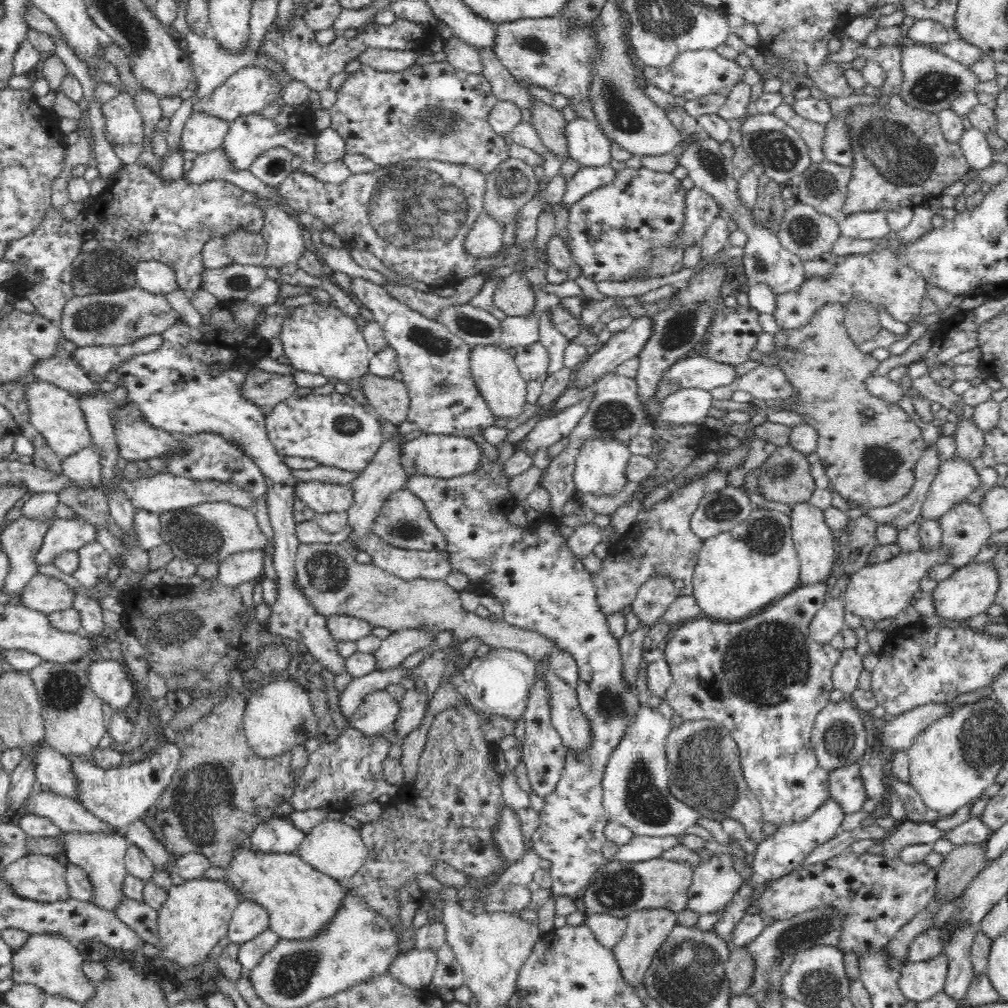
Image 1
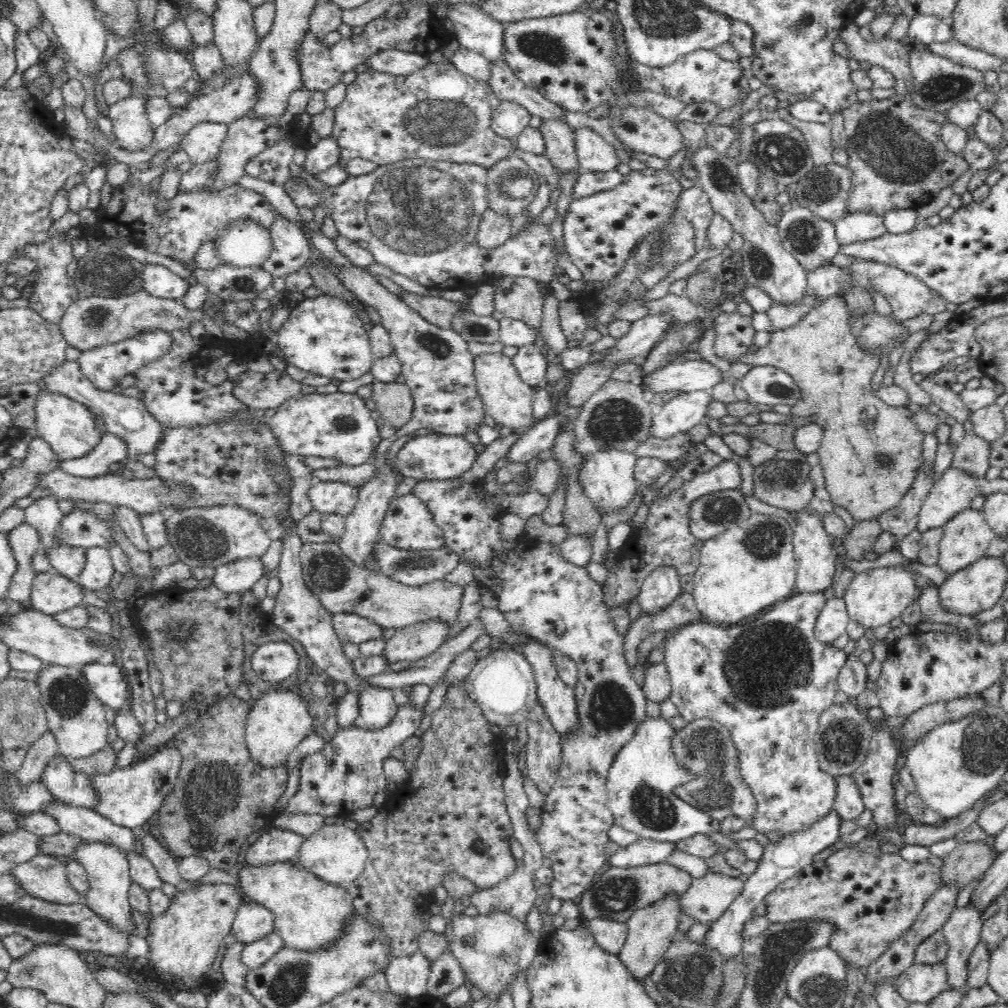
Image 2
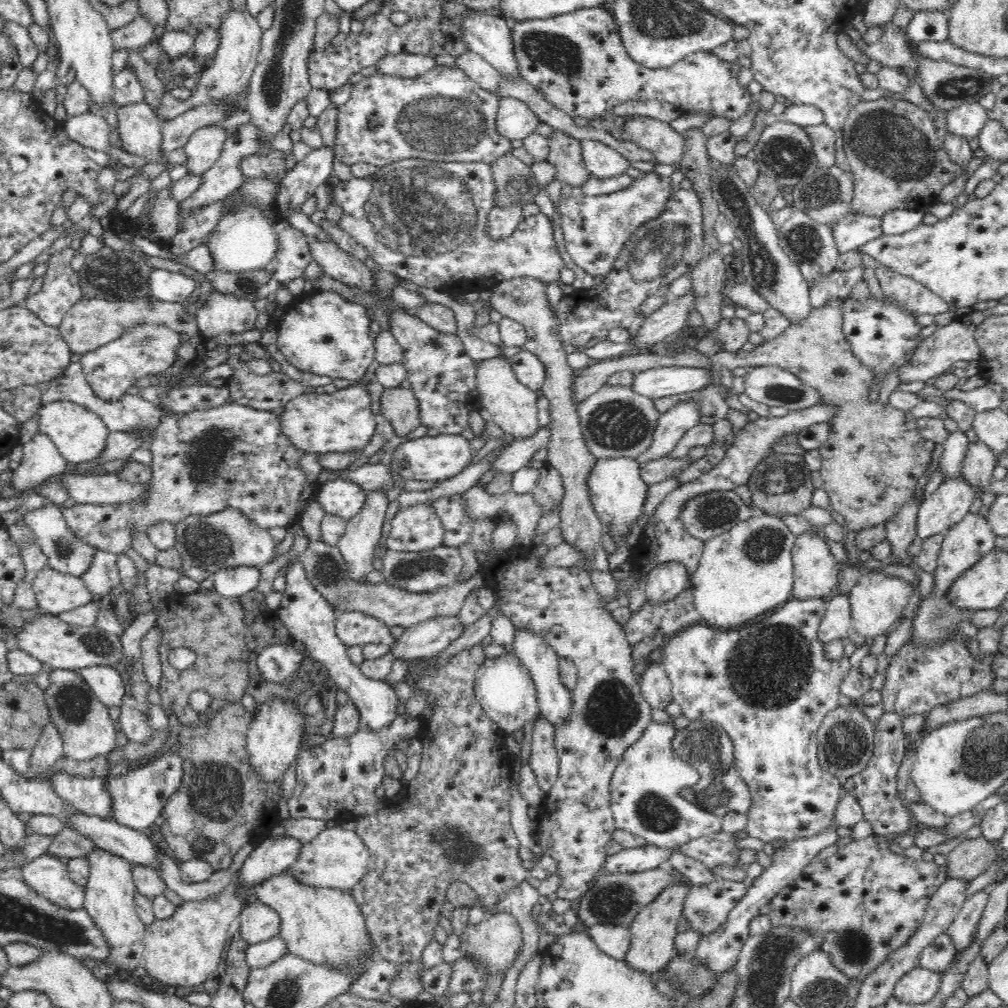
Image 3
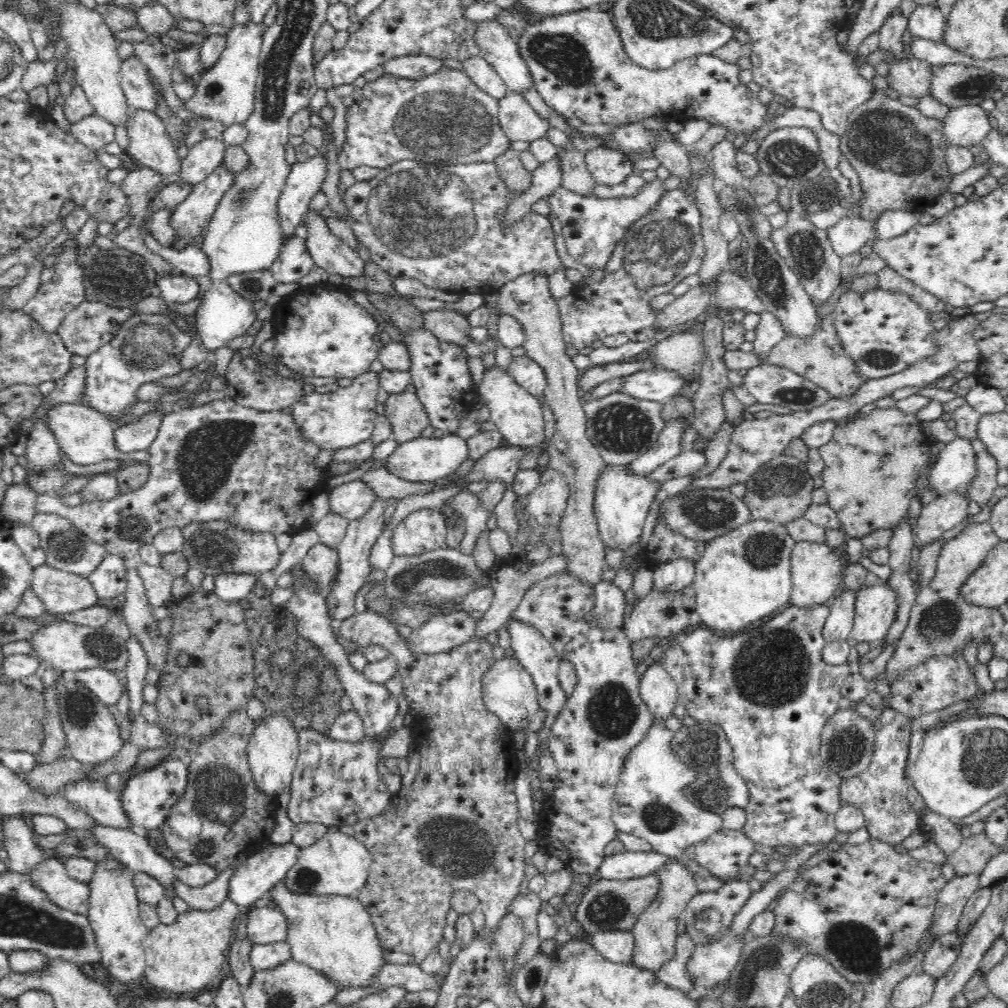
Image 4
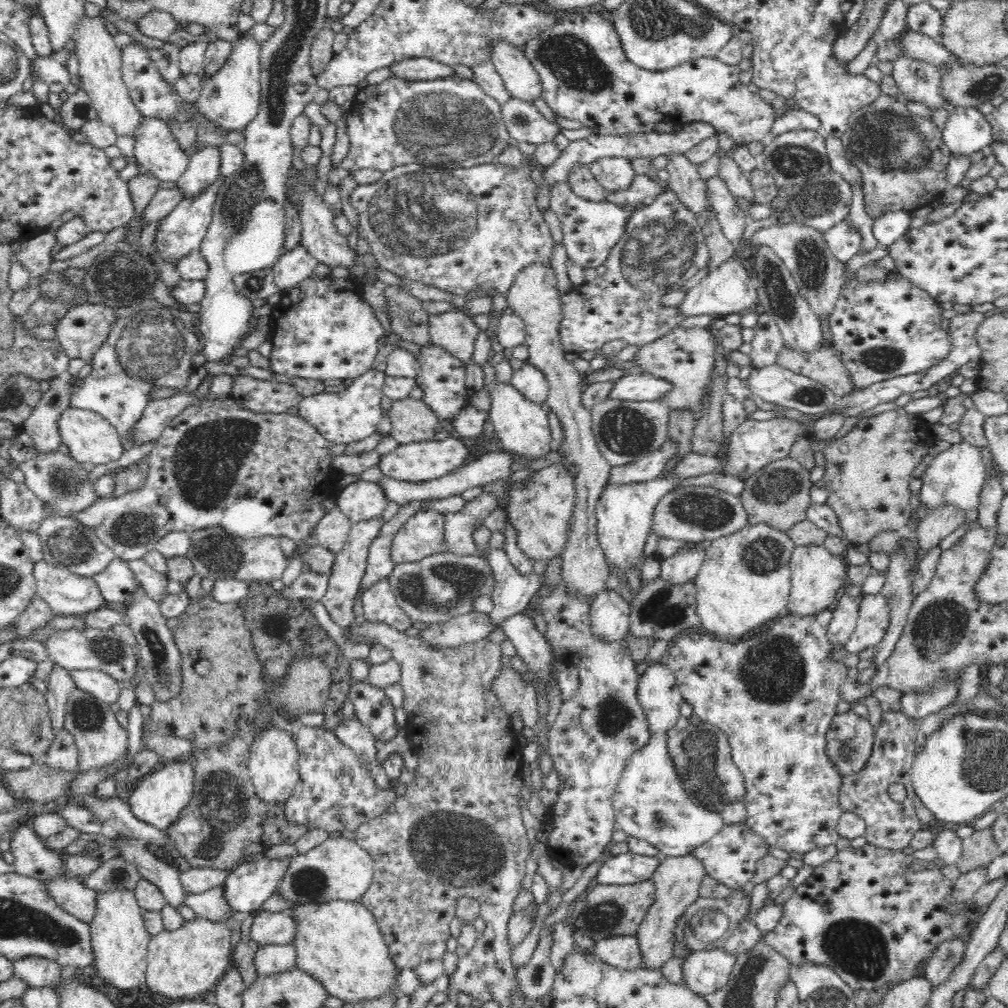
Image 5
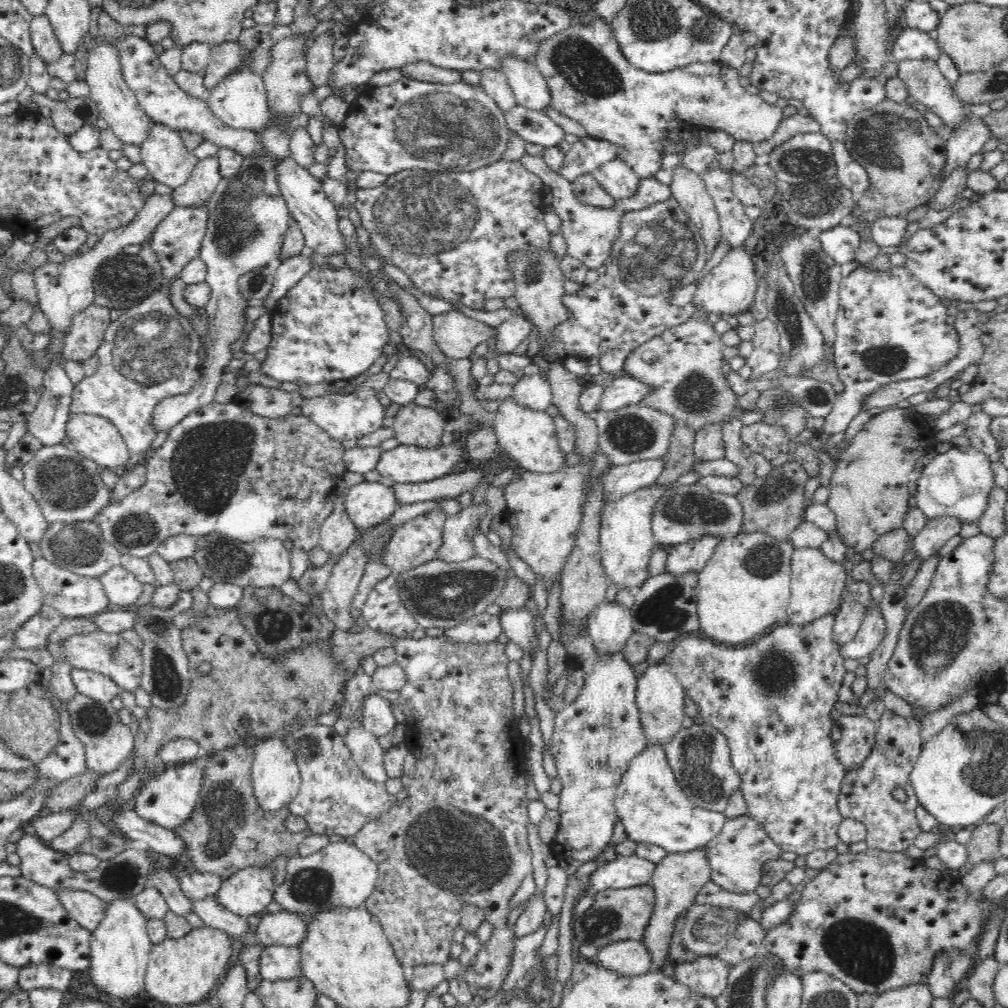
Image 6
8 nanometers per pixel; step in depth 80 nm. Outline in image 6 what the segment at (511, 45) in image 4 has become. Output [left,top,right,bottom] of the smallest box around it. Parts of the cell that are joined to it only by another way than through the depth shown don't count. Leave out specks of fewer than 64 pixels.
[500,54,551,112]

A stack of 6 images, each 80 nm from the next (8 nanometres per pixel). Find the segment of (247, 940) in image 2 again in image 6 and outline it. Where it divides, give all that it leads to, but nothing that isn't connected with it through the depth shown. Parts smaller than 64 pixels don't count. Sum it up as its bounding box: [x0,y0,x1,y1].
[256,911,308,947]

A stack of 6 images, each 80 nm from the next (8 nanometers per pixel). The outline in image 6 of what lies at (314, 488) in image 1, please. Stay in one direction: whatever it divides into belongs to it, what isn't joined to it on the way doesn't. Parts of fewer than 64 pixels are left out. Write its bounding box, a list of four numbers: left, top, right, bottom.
[343,480,399,528]

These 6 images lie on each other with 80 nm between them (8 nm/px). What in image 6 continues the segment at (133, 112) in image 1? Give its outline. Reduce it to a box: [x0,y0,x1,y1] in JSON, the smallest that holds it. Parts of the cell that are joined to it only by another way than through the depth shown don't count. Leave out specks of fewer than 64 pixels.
[140,123,199,189]

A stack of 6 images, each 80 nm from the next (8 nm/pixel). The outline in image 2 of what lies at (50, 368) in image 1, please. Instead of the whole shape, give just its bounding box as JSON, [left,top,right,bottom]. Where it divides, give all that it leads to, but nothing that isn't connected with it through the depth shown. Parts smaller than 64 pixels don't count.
[44,360,164,459]

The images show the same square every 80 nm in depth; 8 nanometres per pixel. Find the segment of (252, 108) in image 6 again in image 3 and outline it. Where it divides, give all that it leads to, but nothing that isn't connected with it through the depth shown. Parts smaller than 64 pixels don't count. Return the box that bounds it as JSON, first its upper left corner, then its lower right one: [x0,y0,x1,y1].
[158,10,263,122]

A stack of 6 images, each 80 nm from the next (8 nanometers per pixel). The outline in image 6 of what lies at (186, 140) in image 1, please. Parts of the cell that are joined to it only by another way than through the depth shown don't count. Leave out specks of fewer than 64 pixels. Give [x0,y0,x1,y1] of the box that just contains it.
[171,156,222,208]

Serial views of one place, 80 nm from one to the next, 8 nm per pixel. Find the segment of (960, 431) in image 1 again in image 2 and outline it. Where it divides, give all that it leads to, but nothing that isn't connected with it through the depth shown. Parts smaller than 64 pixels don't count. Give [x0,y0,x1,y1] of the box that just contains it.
[951,432,990,480]

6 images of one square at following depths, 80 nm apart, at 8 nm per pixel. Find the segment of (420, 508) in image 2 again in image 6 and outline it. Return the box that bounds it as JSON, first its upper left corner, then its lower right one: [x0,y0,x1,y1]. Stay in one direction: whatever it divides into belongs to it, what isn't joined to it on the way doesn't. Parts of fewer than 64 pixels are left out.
[382,509,447,575]

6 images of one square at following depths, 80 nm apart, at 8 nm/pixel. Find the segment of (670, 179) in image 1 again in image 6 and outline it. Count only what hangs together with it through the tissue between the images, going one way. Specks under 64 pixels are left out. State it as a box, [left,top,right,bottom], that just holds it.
[519,153,623,271]

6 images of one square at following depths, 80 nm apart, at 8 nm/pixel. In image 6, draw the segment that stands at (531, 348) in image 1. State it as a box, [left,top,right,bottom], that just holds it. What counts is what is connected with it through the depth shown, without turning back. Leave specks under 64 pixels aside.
[513,374,553,411]

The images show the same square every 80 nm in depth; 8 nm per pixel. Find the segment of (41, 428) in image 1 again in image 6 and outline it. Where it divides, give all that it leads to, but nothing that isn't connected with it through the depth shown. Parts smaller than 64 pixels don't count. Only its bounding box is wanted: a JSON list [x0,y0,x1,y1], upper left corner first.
[66,414,131,470]

